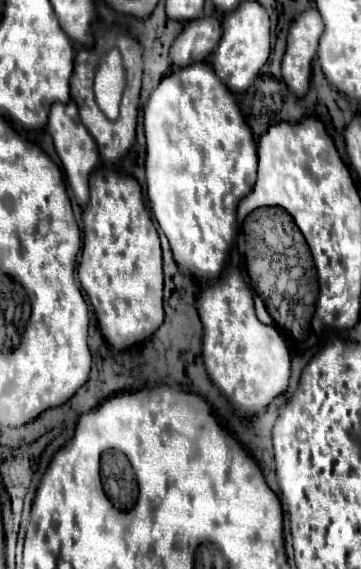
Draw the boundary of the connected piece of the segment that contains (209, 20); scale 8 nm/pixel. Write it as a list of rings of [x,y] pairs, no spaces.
[[[203,17],[189,21],[181,35],[171,45],[169,57],[175,67],[193,65],[195,61],[205,61],[221,37],[221,23],[217,17]]]

